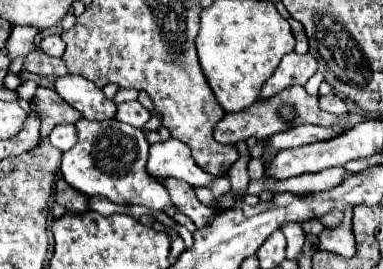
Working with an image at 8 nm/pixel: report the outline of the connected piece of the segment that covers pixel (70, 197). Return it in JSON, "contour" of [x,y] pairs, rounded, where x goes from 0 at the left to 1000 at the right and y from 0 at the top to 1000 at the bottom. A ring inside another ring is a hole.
{"contour":[[[162,658],[146,673],[146,755],[167,762],[183,792],[219,792],[230,784],[230,732],[204,717],[193,695],[172,688],[172,673],[162,673]]]}

